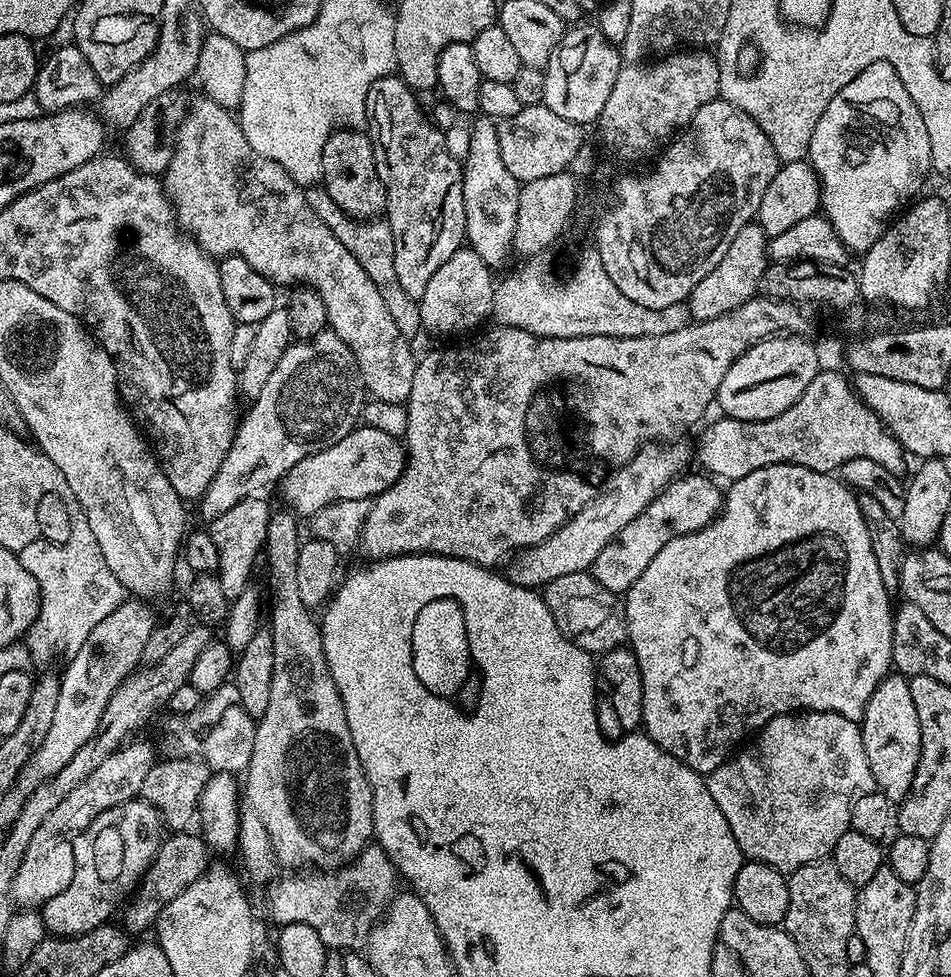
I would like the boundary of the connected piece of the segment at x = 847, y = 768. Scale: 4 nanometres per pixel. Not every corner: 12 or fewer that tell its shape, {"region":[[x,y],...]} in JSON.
{"region":[[775,716],[706,776],[741,853],[831,857],[877,791],[860,724]]}

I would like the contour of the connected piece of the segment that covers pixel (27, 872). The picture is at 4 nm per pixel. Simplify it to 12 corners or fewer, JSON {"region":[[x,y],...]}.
{"region":[[129,742],[38,826],[12,899],[40,906],[74,882],[72,844],[143,793],[158,762]]}

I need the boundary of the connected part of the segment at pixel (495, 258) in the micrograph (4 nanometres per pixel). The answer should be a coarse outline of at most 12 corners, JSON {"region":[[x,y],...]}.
{"region":[[477,115],[462,156],[467,247],[513,255],[520,181],[497,121]]}

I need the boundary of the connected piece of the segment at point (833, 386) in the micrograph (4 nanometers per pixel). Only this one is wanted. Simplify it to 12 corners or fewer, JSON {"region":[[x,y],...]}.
{"region":[[849,377],[790,410],[719,419],[694,456],[724,482],[771,464],[903,473],[904,448]]}

